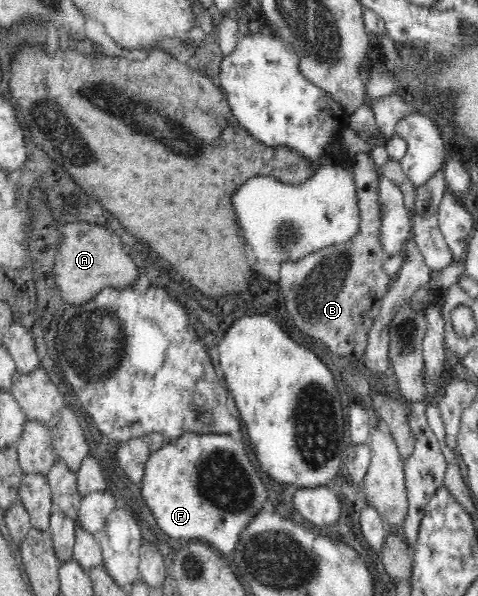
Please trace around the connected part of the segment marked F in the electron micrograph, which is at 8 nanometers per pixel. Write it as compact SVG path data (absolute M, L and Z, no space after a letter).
M187 432L151 453L141 479L141 495L161 531L173 539L203 539L231 555L249 521L265 509L267 489L247 457L245 443L230 434Z

